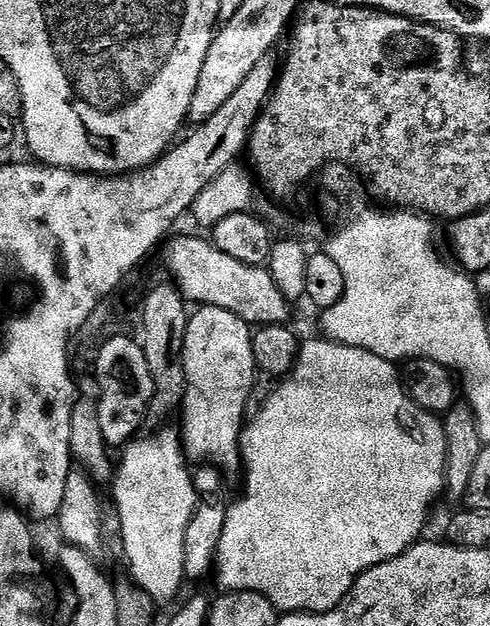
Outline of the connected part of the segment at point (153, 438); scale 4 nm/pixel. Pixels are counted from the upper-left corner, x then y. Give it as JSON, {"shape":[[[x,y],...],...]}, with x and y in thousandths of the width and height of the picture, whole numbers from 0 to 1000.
{"shape":[[[363,687],[300,695],[294,701],[280,700],[269,700],[249,716],[251,728],[239,733],[239,744],[231,752],[227,791],[235,796],[235,823],[243,827],[243,855],[251,859],[251,887],[259,891],[265,930],[324,965],[353,955],[363,947],[365,936],[378,931],[378,845],[402,808],[402,786],[390,767],[394,752]]]}

